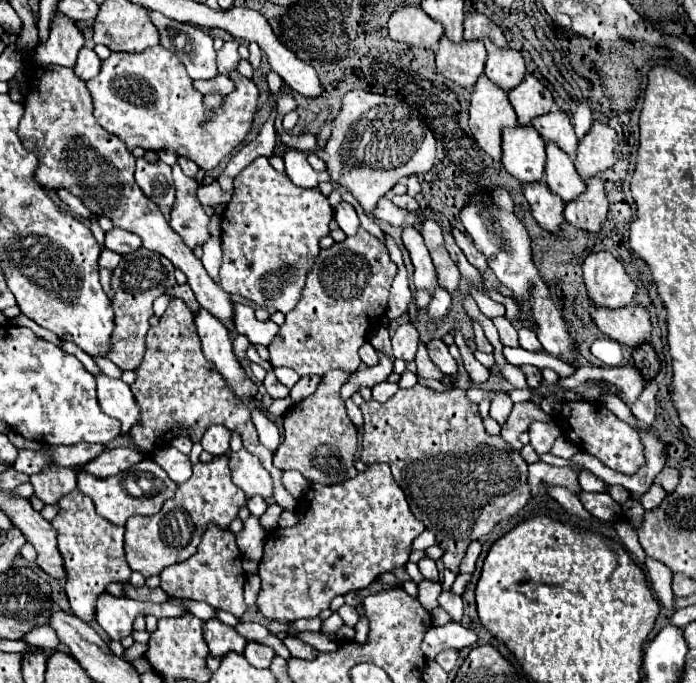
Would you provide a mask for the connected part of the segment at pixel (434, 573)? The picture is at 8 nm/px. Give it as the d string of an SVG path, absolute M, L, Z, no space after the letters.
M422 558L422 560L418 562L418 568L420 568L420 572L422 572L422 576L424 576L426 580L438 582L438 568L436 568L436 562L434 562L434 560Z

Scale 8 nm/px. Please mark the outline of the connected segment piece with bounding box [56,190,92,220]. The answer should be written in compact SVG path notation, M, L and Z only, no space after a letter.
M58 190L56 194L58 194L58 198L62 200L62 204L68 208L68 212L72 212L74 216L78 216L78 218L82 218L82 220L88 220L88 218L92 216L92 214L88 212L88 208L84 208L82 200L76 198L76 196L72 196L68 190Z

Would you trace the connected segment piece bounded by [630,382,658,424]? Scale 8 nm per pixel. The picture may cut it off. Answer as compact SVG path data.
M648 382L648 384L644 386L644 392L642 392L642 396L638 398L638 402L630 408L630 410L634 412L634 416L636 416L640 422L644 422L644 424L652 424L654 418L656 418L656 402L654 402L656 392L658 392L656 382Z

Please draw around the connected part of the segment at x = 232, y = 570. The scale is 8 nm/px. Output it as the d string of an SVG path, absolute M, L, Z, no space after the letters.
M210 526L204 532L198 552L194 556L190 556L180 564L174 564L172 568L166 568L160 574L160 588L164 588L164 592L168 592L170 596L202 600L218 610L226 610L236 618L240 618L246 610L246 604L242 598L244 578L246 578L246 572L242 568L242 554L236 546L236 538L230 534L230 530Z

